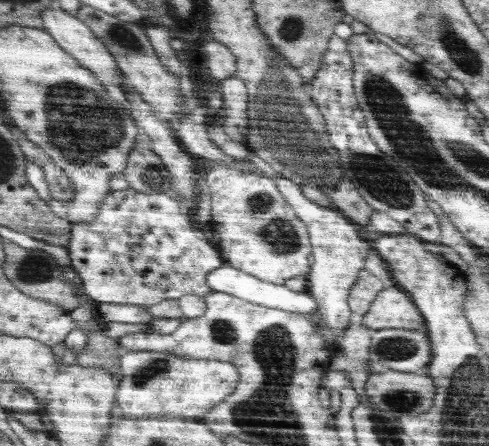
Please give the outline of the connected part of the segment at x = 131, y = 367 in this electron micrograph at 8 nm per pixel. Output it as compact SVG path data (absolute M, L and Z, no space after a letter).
M133 351L120 358L120 384L117 403L124 417L149 417L149 415L179 415L185 419L199 419L211 407L222 403L231 395L241 379L237 366L227 361L182 358L167 352Z

